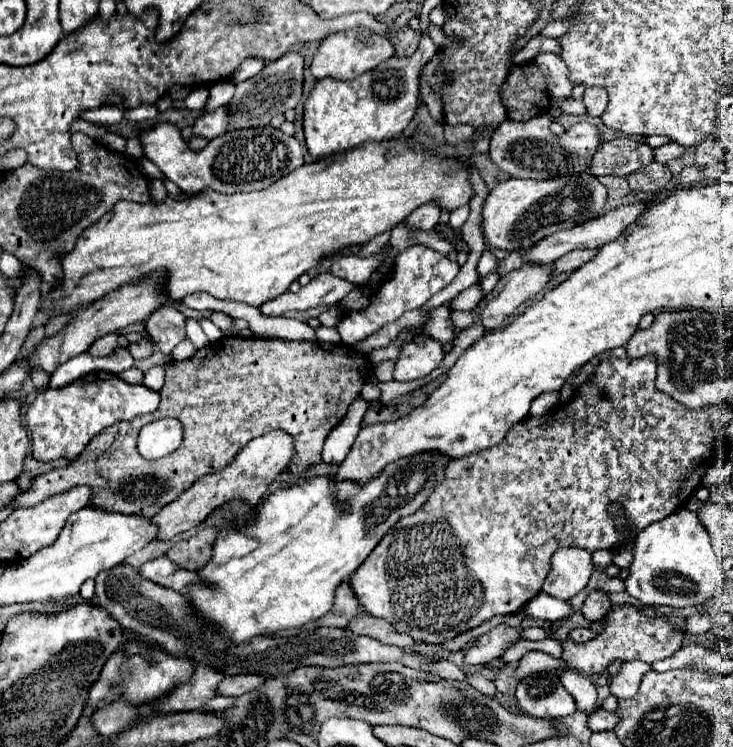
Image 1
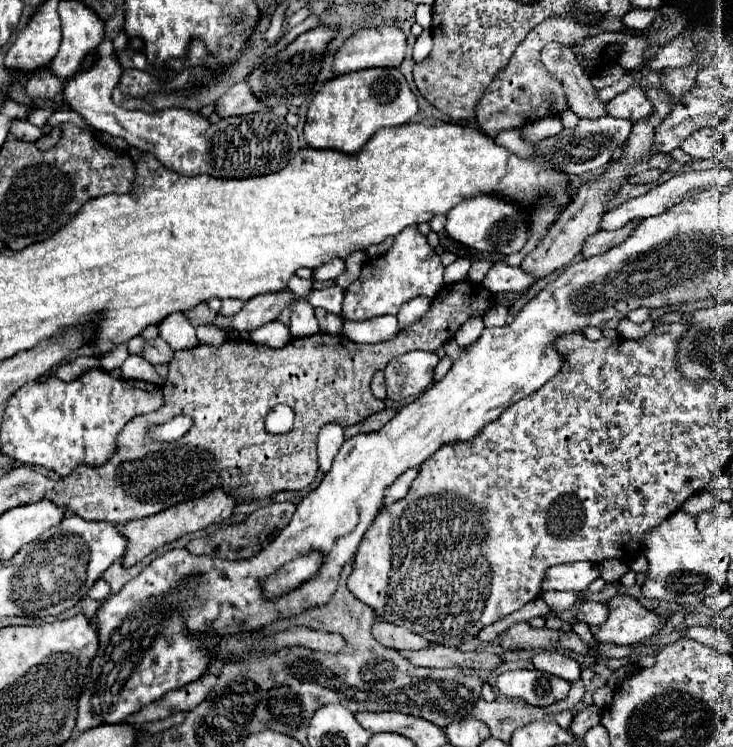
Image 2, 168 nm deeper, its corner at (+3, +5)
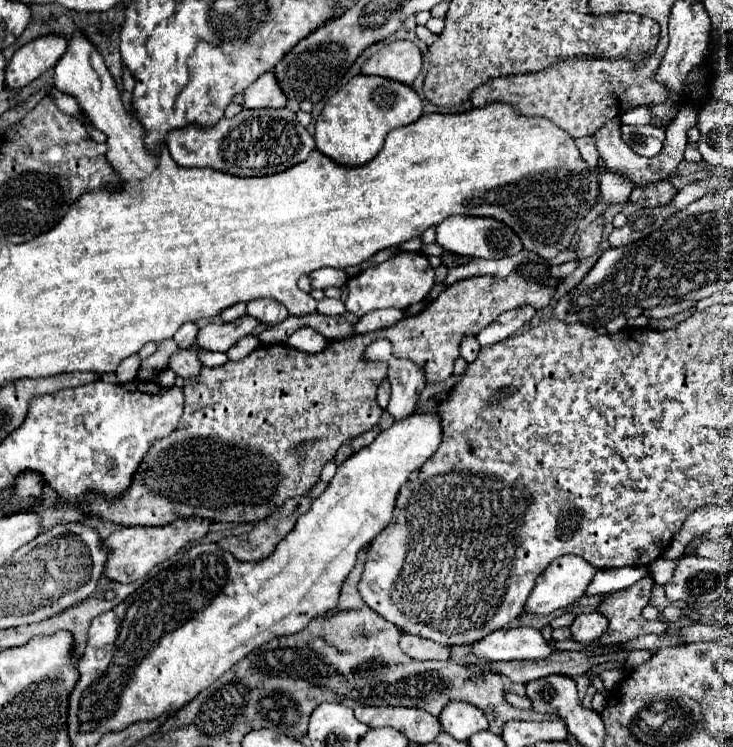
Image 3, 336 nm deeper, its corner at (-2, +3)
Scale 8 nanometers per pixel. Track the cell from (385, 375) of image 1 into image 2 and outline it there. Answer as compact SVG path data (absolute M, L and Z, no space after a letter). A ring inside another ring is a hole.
M377 372L377 374L373 376L371 390L373 390L373 396L375 396L375 398L385 400L385 382L383 382L383 372Z

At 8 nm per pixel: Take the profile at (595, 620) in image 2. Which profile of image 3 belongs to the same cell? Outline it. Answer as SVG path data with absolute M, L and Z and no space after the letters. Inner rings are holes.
M592 612L592 614L578 614L574 624L570 626L572 630L572 638L580 640L580 642L588 642L588 640L598 640L602 636L602 632L606 632L608 622L600 616L600 612Z

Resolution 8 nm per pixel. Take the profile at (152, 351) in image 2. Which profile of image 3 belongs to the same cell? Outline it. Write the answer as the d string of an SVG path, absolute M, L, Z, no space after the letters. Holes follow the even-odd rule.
M176 350L172 356L170 356L170 370L174 370L178 376L182 378L192 378L192 376L198 376L200 372L200 360L198 356L194 356L194 352L190 350Z

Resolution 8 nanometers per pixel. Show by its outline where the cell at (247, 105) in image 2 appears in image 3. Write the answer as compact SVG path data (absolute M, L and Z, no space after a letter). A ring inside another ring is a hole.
M266 72L244 90L242 108L284 108L286 96L278 88L274 74Z

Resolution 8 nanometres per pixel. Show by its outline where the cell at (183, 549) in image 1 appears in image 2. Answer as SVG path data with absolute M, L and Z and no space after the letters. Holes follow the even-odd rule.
M293 502L267 504L267 506L259 508L257 512L253 512L251 516L247 516L241 524L231 524L231 526L219 528L215 534L209 534L209 536L203 536L203 538L189 542L187 550L193 554L205 554L211 558L217 556L217 558L225 558L225 560L243 560L243 558L255 556L265 546L269 546L269 542L273 542L273 538L277 538L277 534L289 524L293 512L295 512Z

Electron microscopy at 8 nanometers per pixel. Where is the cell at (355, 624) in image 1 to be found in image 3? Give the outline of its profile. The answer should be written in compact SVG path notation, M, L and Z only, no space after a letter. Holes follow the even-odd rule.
M406 632L400 636L400 650L414 660L448 660L450 658L448 646L442 646L432 640L406 634Z

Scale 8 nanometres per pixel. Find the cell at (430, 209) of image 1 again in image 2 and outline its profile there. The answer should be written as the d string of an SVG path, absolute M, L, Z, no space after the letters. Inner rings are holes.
M417 226L405 228L381 258L367 262L361 270L361 276L345 290L343 316L349 320L367 320L383 314L397 314L401 304L409 302L415 296L433 298L443 286L443 264L433 248L427 244L427 238L419 234Z

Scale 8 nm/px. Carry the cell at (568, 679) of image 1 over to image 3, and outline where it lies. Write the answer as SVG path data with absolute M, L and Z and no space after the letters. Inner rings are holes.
M506 628L474 642L472 652L484 660L546 660L554 650L536 628Z

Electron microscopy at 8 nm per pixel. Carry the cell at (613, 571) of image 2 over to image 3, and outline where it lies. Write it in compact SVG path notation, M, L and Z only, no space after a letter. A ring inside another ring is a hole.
M650 576L638 580L636 584L632 584L630 588L624 588L624 590L616 590L616 592L608 592L604 594L602 602L598 604L598 612L602 616L606 616L610 620L610 626L606 630L606 634L600 636L600 642L602 644L618 644L618 642L628 642L628 640L634 640L638 636L646 636L646 634L664 634L668 630L668 624L666 622L648 622L642 618L642 608L648 604L648 596L652 592L652 586L654 586L654 580Z

